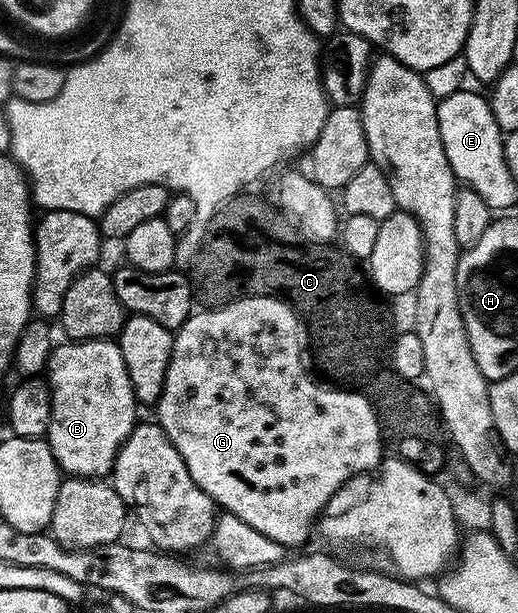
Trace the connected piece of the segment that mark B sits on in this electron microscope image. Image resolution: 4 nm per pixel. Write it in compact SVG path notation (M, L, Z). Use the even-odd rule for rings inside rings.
M82 339L79 341L64 341L61 347L60 344L53 346L46 368L46 382L49 389L52 390L50 425L48 426L46 438L56 458L56 464L60 466L61 472L78 479L98 479L107 476L112 470L118 449L124 444L126 437L132 432L133 427L138 422L138 416L136 416L138 404L130 385L130 373L126 373L126 361L122 361L119 342L112 339Z

